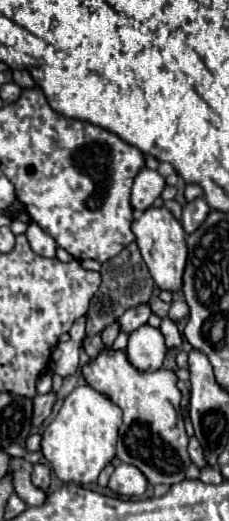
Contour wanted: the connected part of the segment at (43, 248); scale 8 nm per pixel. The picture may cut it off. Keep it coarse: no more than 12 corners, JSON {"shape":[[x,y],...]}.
{"shape":[[36,222],[26,238],[36,254],[54,258],[56,242]]}

